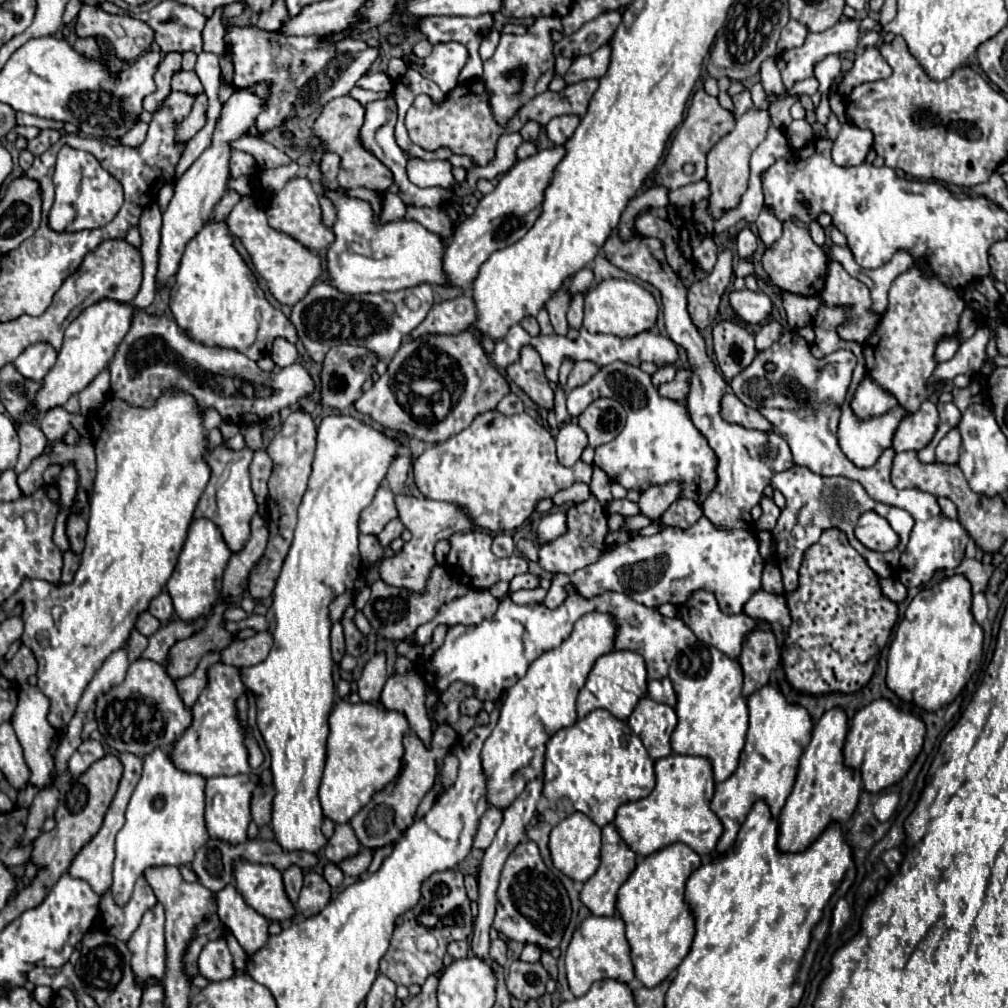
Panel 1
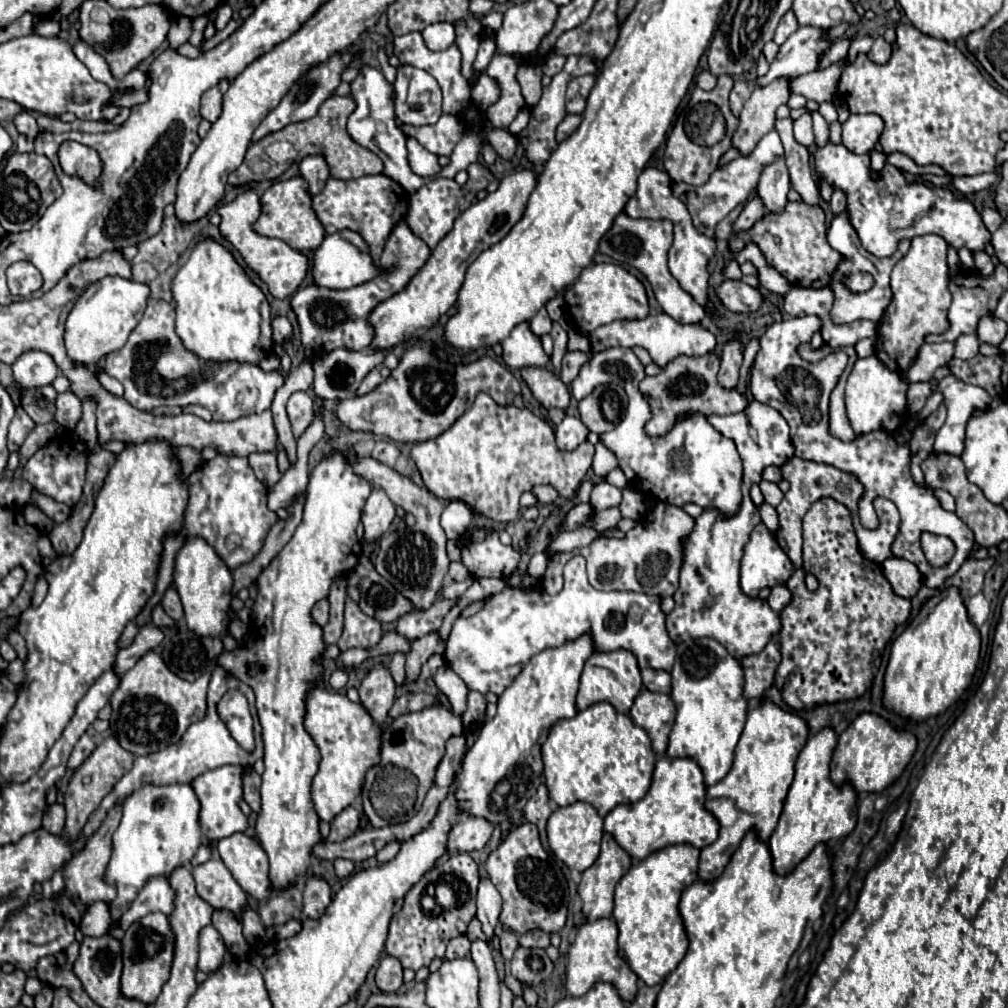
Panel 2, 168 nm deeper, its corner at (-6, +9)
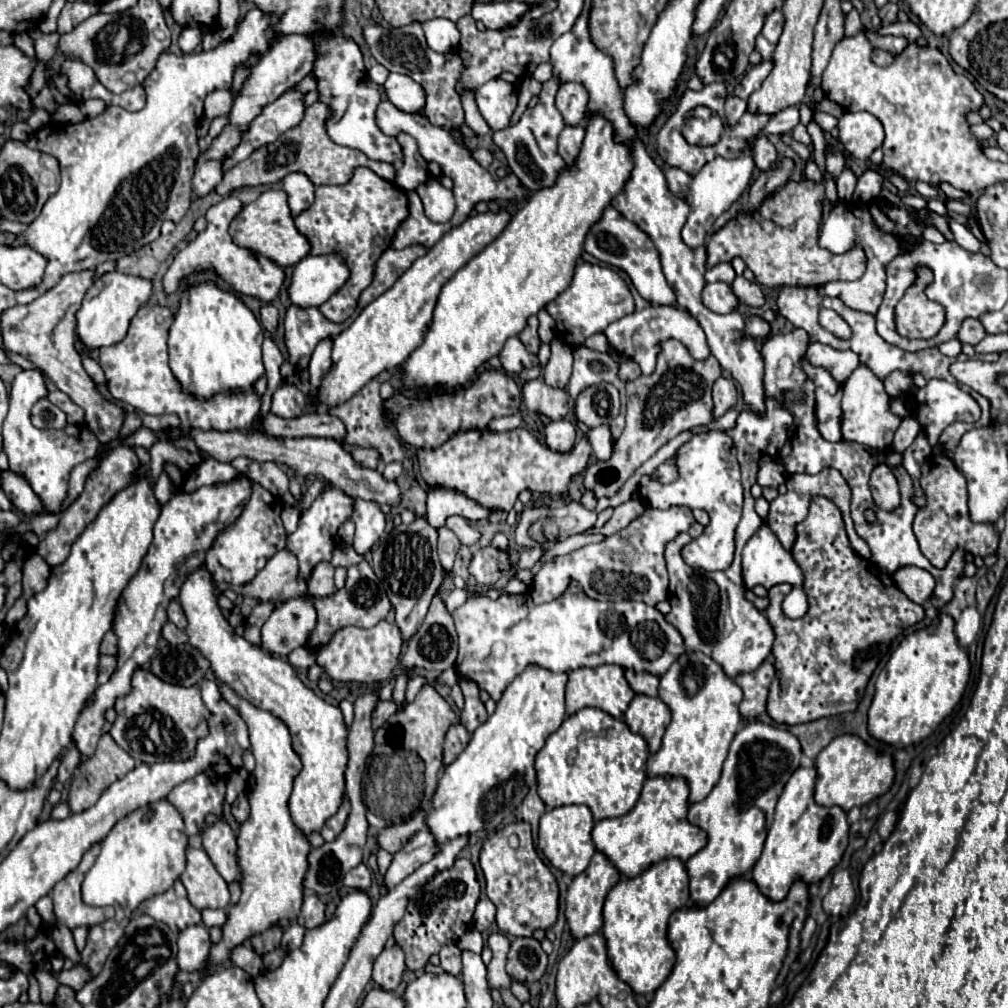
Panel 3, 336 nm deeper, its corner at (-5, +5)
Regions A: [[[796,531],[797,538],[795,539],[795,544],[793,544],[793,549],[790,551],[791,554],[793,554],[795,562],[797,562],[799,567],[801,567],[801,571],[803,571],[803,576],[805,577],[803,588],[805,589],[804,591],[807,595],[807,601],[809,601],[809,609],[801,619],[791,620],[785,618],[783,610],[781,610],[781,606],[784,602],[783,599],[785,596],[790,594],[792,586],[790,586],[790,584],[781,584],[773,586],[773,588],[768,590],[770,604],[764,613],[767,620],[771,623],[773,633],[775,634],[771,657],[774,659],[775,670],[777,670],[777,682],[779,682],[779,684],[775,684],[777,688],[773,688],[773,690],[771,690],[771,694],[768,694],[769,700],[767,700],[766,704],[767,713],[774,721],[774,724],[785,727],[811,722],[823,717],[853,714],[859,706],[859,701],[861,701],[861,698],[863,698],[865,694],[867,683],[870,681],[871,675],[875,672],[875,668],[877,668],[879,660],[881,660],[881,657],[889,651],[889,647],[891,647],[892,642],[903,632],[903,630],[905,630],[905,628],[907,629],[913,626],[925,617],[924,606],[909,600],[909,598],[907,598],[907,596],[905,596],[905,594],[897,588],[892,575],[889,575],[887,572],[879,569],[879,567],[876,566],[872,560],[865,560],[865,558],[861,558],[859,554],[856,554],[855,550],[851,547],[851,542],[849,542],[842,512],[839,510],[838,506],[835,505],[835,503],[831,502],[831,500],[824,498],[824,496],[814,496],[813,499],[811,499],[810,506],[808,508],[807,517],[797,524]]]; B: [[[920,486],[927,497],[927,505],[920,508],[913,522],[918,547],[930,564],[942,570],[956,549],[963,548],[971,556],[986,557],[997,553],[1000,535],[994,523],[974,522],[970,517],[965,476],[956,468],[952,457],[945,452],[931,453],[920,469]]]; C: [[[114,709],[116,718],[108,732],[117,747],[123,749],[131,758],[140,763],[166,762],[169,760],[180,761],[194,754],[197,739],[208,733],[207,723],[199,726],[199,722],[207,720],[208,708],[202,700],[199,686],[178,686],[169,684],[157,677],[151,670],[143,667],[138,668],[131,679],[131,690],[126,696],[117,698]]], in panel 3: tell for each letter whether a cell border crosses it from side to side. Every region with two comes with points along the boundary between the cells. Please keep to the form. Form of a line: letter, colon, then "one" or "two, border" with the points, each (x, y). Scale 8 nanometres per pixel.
A: one
B: one
C: one

